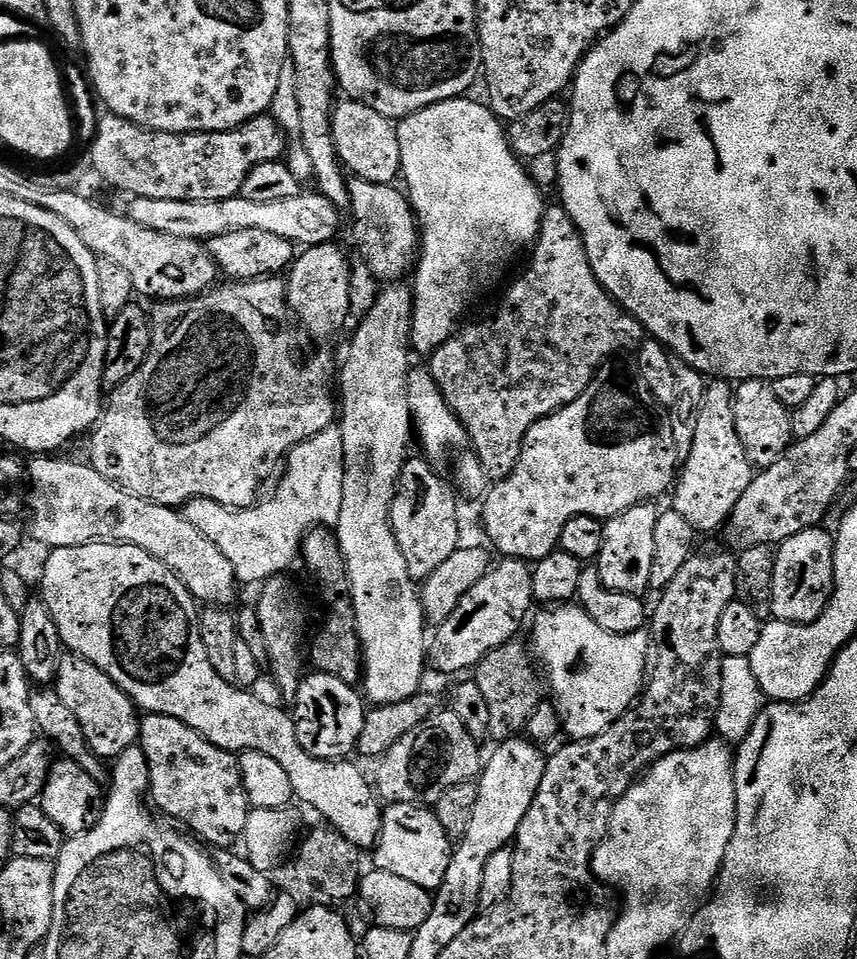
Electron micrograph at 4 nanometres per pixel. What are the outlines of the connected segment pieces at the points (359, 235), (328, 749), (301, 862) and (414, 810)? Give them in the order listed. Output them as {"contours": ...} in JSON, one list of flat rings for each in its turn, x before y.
{"contours":[[[349,179,348,192,351,200,350,210,356,215,356,240,360,243,360,256,368,263,368,268,384,282,400,282,408,271,411,273,416,264,416,216,412,204,399,192,399,187,390,184,375,184,365,180]],[[317,671,311,675,301,679,294,697,296,705,290,708,298,742,306,754,319,760,348,760,357,751,362,735,365,697,353,685,342,682,342,678]],[[331,826,316,828,308,837,301,839,298,844,298,851,295,853,296,858,296,880,300,883,299,895,305,896,308,902,322,908,336,908,347,902,351,896,357,895,362,879,362,867,360,868,361,849,355,848,344,835,337,832]],[[388,804,383,813,380,839,374,852,375,867,382,872,398,874,398,878,406,878,406,882,414,882,414,886,429,890,440,888,450,866,454,844,435,811,423,804]]]}

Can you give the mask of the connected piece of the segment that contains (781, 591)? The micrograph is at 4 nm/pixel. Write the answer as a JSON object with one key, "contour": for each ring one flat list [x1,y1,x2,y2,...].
{"contour":[[823,527,807,528,790,538,786,538,775,549,774,598,771,619,785,620,791,624,809,624,818,619,828,609,832,600,832,589,836,586,836,563,834,562,834,536,831,531,823,532]]}

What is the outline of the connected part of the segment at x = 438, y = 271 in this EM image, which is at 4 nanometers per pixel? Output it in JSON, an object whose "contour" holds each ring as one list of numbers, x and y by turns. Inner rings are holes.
{"contour":[[457,98,454,100,443,100,437,104,431,104,428,108,423,108,421,112,415,112,404,117,399,121,398,131,400,133,400,142,405,153,410,154,410,168,412,164,412,180,422,187,432,187,432,248,436,251,436,269,433,272,415,273,416,284,414,283,414,299,412,301,412,352,425,352,431,354,437,352,444,343,452,336,455,336,461,327,460,319,464,316,464,311,472,304,472,299,476,296,480,284,488,284,491,280,496,280,500,276,500,271,519,254,523,248,531,249,537,243,538,237,542,232,542,225,546,220,546,203,544,196,540,193,540,188,534,181,528,177,525,165,522,163,515,150,510,146,508,134,505,125,499,116,492,113,491,107,487,103,479,104,476,100,469,98]]}

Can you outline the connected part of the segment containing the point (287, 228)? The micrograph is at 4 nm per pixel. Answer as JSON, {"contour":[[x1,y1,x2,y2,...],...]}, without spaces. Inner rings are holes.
{"contour":[[302,190,294,198,282,198,279,202,250,202,250,198,239,195,234,198,222,198,214,202,178,202,166,198,135,197,132,205,126,208,126,214,134,222,146,226,150,230,158,230,162,234,174,234,176,238,190,238,207,242,218,238,222,234,234,234,234,230,267,230,270,234,278,234,286,238,291,244,303,246,305,249,313,248,319,244,330,244,337,239,336,231,340,228,341,209,334,202,317,190]]}

